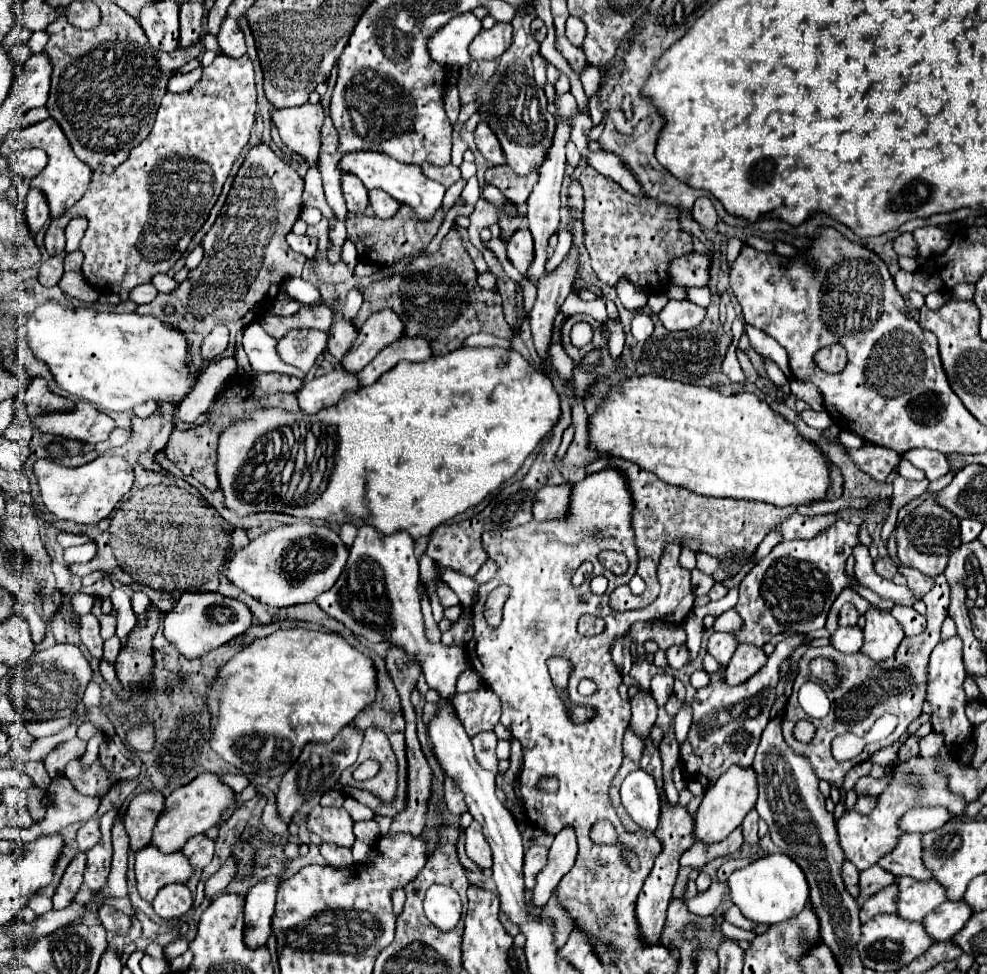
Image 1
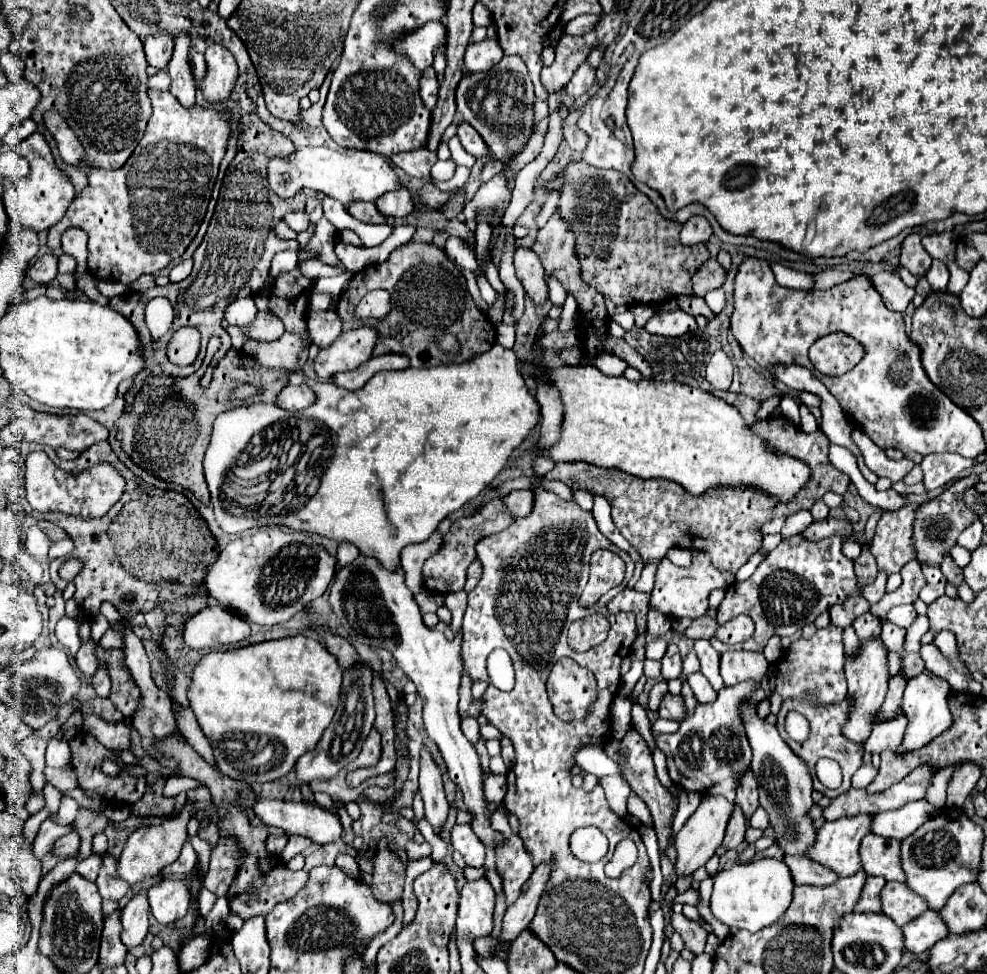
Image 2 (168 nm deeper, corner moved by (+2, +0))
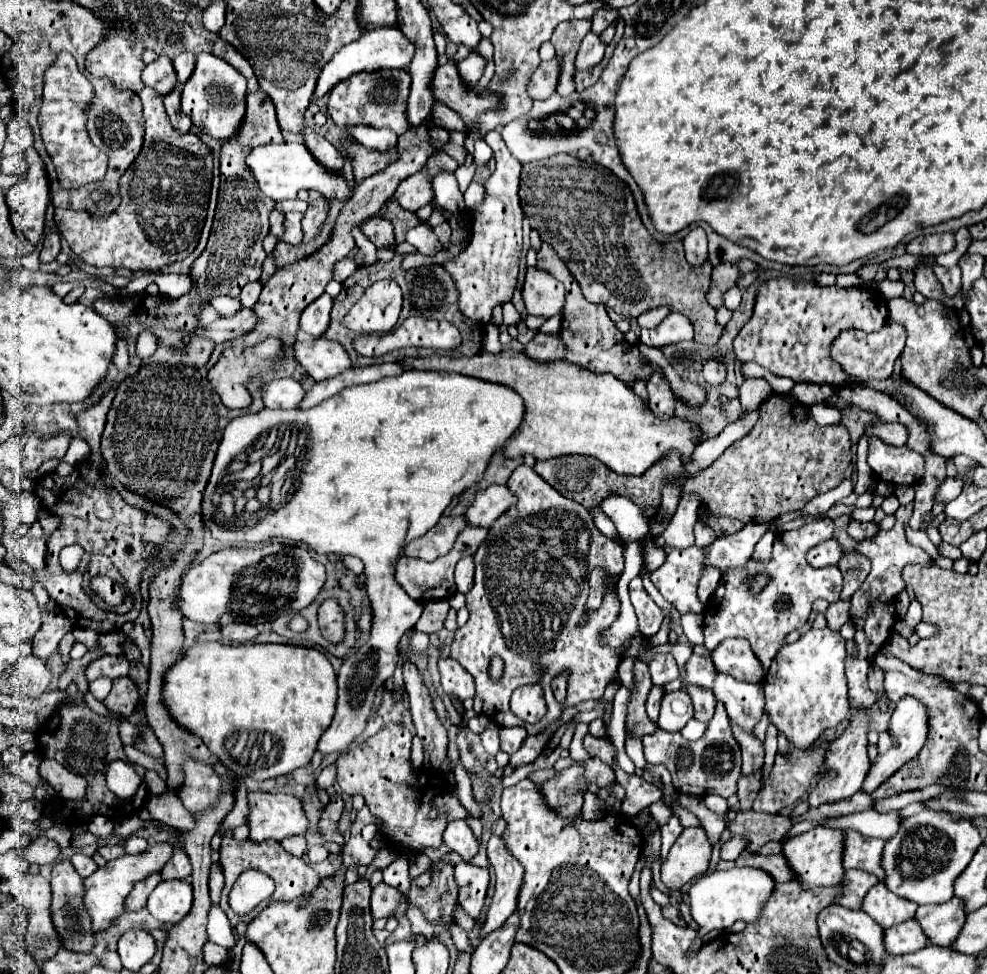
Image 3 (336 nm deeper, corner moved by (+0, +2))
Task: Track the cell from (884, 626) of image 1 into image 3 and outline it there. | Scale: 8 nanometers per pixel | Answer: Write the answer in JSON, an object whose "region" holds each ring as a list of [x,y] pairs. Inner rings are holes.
{"region":[[[851,709],[851,723],[849,727],[843,731],[843,735],[839,739],[835,739],[827,753],[825,753],[825,771],[835,771],[837,777],[835,779],[827,779],[821,777],[817,781],[817,785],[811,789],[807,801],[809,807],[819,807],[823,803],[837,803],[843,799],[849,799],[853,793],[857,793],[863,785],[863,779],[867,777],[869,771],[869,757],[867,757],[867,729],[869,729],[869,709]]]}

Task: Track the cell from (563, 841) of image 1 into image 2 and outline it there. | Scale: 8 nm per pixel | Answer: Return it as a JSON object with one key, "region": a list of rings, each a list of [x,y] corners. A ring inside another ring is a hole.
{"region":[[[547,861],[539,863],[539,867],[535,867],[533,875],[523,885],[523,891],[521,891],[519,899],[513,905],[509,905],[509,909],[503,917],[501,941],[511,943],[531,923],[531,919],[535,915],[535,909],[539,905],[539,899],[543,895],[543,889],[549,881],[551,867],[553,867],[553,863],[547,863]]]}

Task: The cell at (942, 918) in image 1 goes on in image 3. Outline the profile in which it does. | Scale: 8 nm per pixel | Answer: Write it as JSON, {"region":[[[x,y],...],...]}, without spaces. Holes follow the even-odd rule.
{"region":[[[911,919],[901,925],[885,929],[883,945],[885,945],[885,953],[889,955],[915,953],[917,949],[925,947],[925,933],[921,933],[921,927],[915,925],[915,921]]]}

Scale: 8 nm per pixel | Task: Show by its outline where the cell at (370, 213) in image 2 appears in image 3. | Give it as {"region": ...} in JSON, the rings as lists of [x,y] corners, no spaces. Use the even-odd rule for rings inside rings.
{"region":[[[375,215],[373,221],[365,221],[365,225],[361,225],[361,233],[363,233],[377,249],[395,247],[393,225],[389,225],[389,221],[385,221],[385,219],[379,217],[379,215]]]}

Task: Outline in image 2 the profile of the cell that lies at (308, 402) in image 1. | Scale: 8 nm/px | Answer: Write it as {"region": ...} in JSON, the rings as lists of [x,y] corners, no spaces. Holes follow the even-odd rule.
{"region":[[[305,383],[303,385],[287,385],[279,397],[277,397],[277,405],[283,407],[283,409],[289,409],[289,411],[301,411],[301,409],[307,409],[309,405],[313,405],[317,399],[315,391],[311,387],[307,387]]]}

